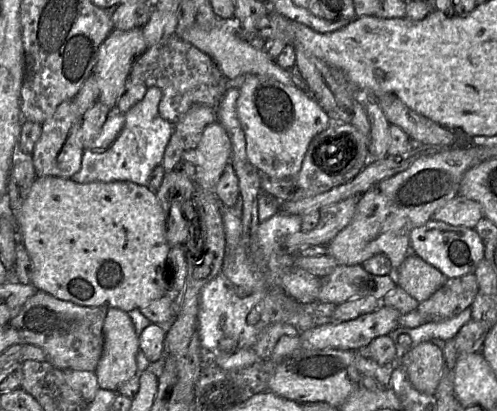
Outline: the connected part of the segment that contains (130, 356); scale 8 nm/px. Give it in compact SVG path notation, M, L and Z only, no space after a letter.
M109 308L103 324L104 347L95 374L100 388L117 391L119 387L138 374L136 362L140 351L139 336L128 312Z

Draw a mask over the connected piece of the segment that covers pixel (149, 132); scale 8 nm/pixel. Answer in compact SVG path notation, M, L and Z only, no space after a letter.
M148 88L144 98L127 112L111 108L101 132L86 149L80 169L71 177L78 183L130 181L148 186L152 171L162 165L166 146L175 131L172 123L159 114L162 92Z

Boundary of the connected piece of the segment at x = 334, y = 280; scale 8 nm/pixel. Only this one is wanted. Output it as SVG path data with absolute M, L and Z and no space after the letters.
M362 264L339 265L329 275L320 278L323 282L317 302L337 306L350 299L366 296L382 302L384 296L398 286L394 274L374 275L367 272Z

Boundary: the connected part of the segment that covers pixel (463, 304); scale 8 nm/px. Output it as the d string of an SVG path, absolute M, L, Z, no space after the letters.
M473 273L447 279L430 298L420 302L416 311L428 322L441 322L470 308L478 293Z

